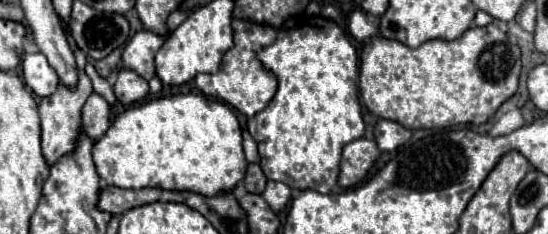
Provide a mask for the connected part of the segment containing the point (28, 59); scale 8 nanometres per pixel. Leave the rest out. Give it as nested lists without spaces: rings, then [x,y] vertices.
[[[32,53],[32,55],[24,57],[24,61],[22,61],[22,75],[24,75],[24,83],[38,97],[48,97],[58,87],[56,71],[48,65],[48,59],[42,53]]]

